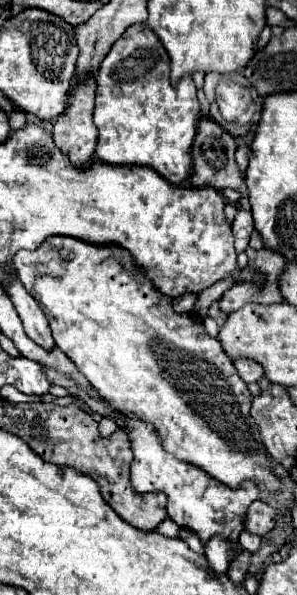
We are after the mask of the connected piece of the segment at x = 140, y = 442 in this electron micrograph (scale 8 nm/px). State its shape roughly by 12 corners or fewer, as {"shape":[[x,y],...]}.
{"shape":[[126,416],[132,486],[164,492],[168,518],[238,546],[252,482],[230,490],[162,450],[156,432]]}

